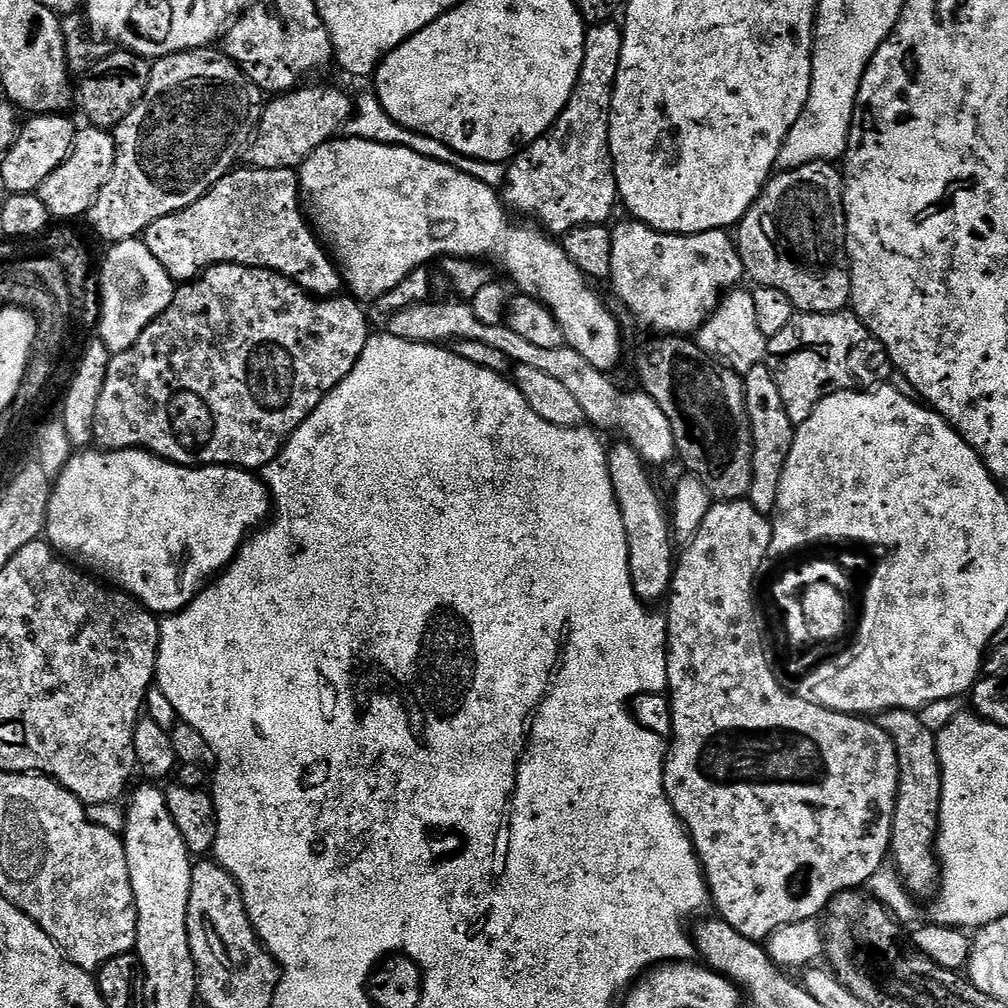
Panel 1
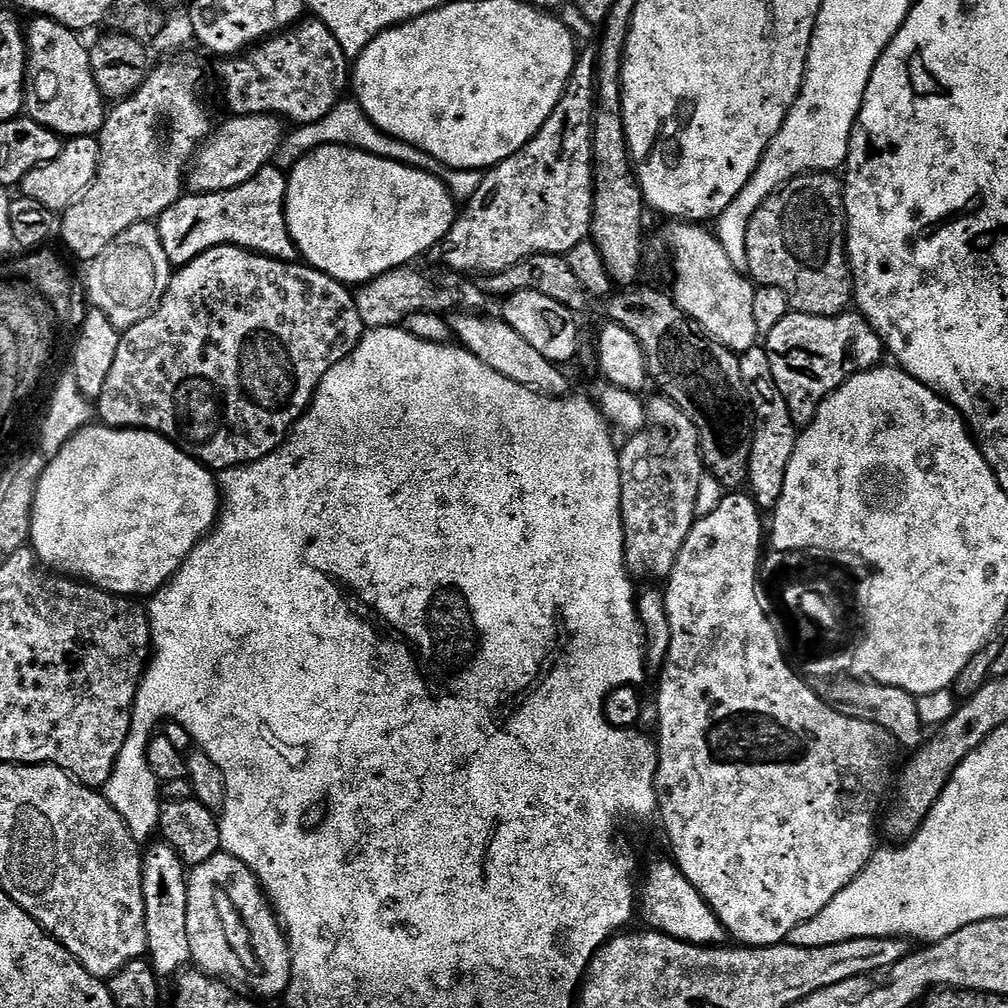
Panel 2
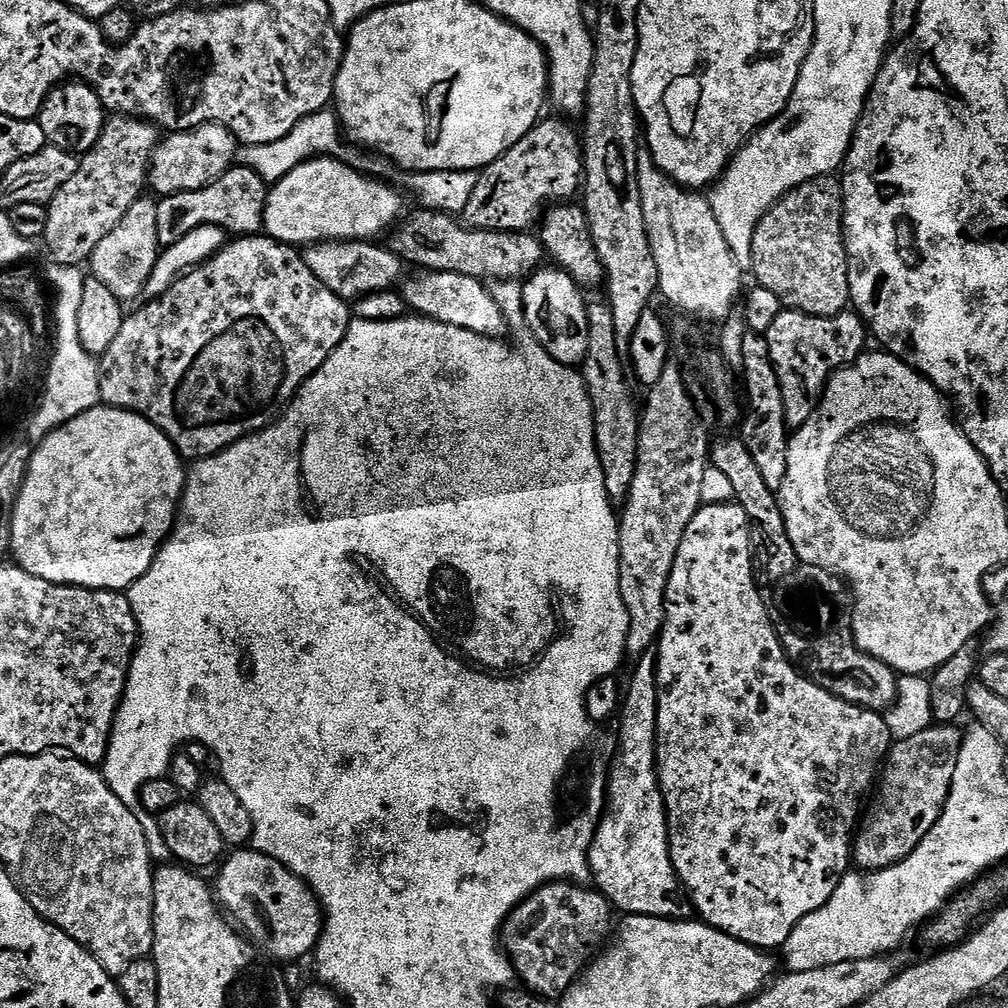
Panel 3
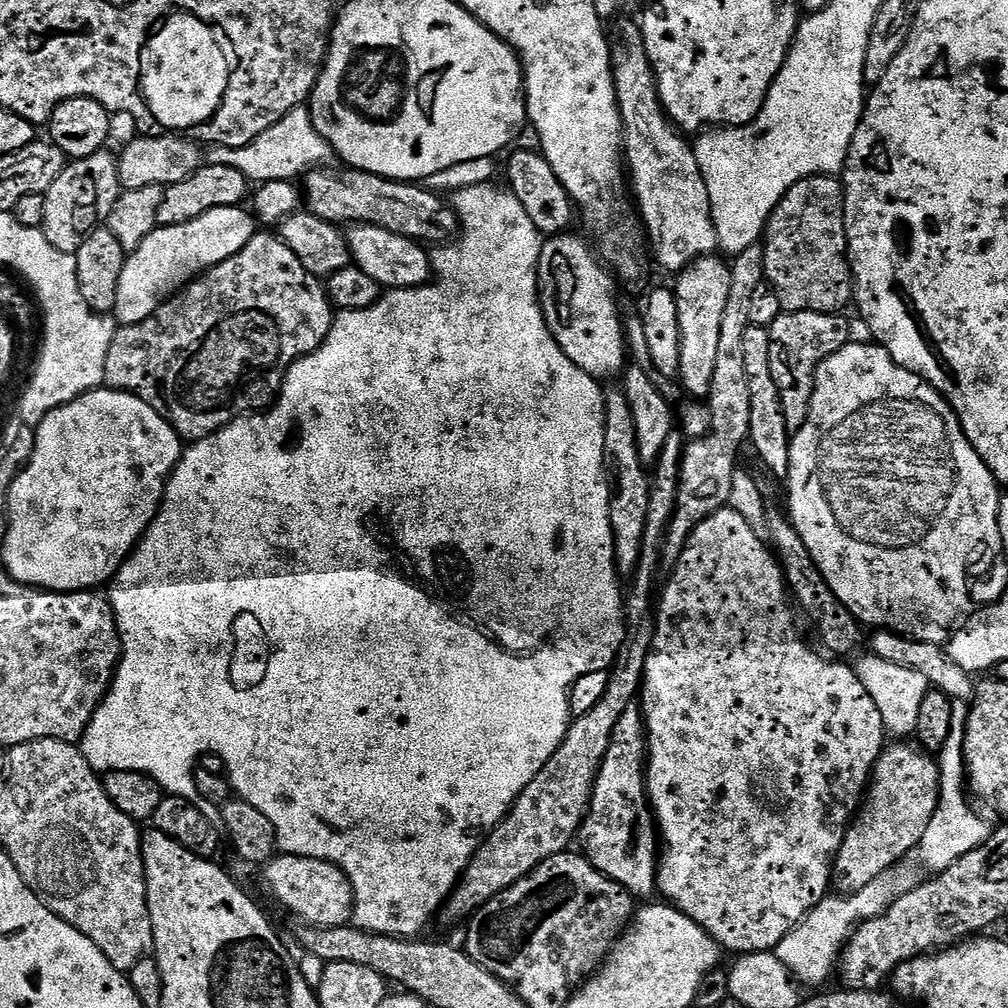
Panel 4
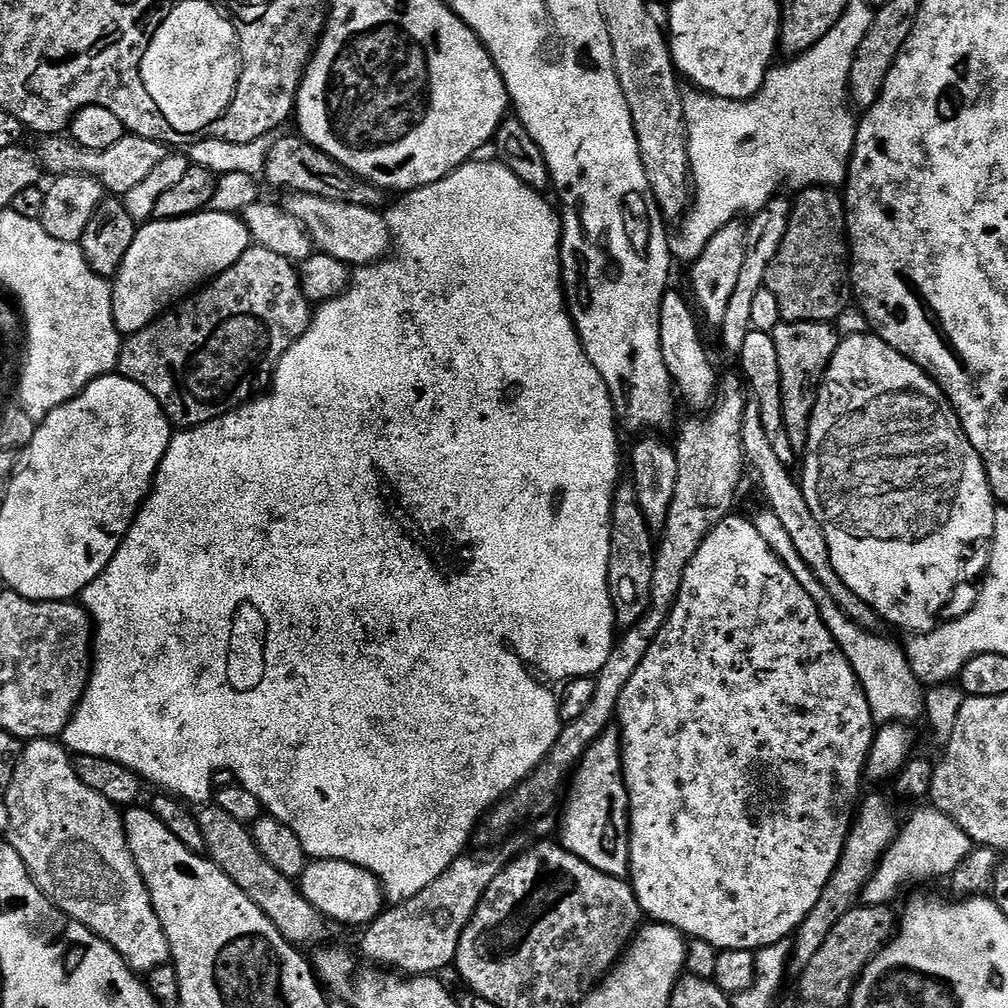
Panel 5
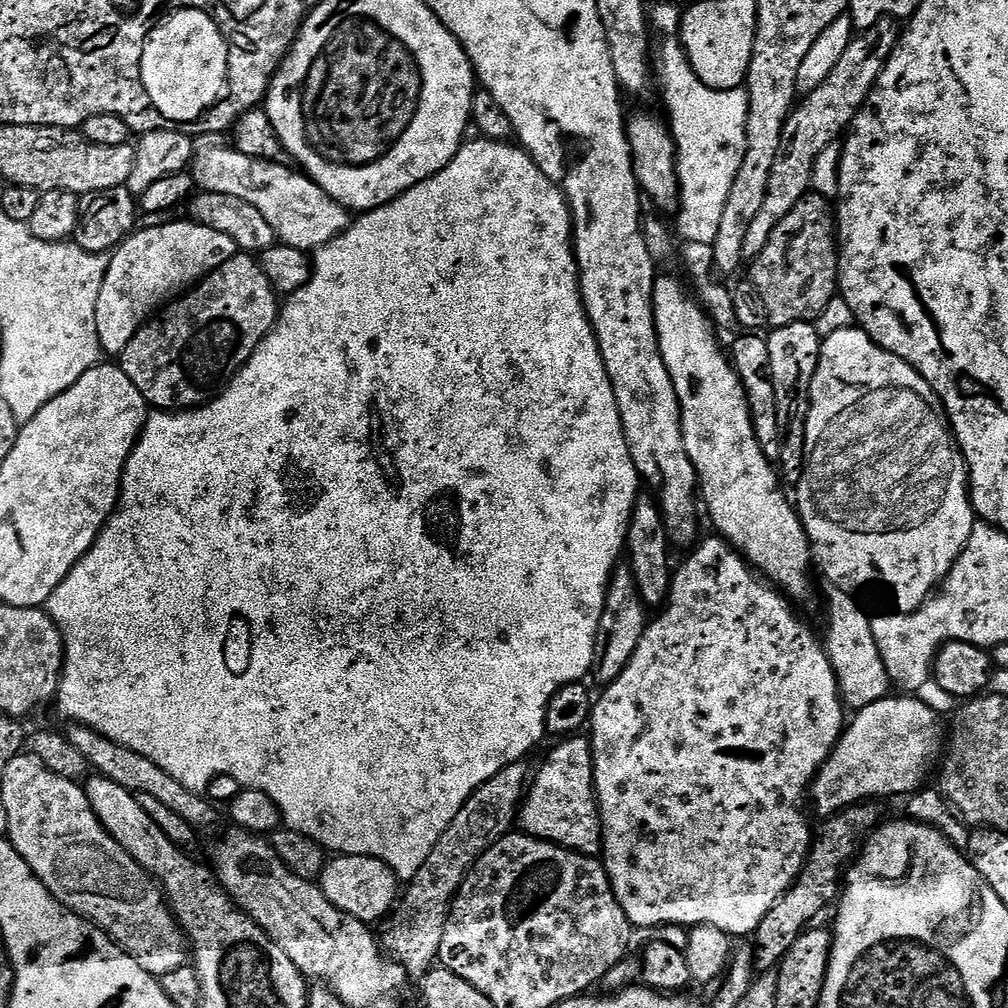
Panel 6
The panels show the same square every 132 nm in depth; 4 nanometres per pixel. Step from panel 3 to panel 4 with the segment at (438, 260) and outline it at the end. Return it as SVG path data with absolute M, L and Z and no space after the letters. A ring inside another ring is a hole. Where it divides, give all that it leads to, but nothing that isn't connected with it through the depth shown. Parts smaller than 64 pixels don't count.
M316 167L302 176L302 200L307 211L337 226L373 224L425 246L443 246L458 232L456 209L443 195L416 182L388 180L357 168L331 172L331 167Z

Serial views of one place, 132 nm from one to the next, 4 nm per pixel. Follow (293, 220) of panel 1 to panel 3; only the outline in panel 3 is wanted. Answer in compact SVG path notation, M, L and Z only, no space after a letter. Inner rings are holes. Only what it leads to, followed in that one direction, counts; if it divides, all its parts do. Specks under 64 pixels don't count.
M233 166L229 168L226 174L222 174L222 178L218 178L213 184L206 186L202 190L183 192L182 194L174 194L161 199L156 206L158 210L158 238L161 245L167 246L178 242L186 233L192 232L196 228L201 228L204 224L218 226L228 234L259 233L264 227L264 211L268 201L268 189L269 185L252 168Z

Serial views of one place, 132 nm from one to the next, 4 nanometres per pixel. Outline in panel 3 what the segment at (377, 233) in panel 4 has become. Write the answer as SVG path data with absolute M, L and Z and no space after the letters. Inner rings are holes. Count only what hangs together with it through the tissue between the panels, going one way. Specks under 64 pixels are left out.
M421 271L419 275L420 277L413 284L405 283L402 288L404 301L408 303L413 313L448 326L470 330L479 336L500 338L505 335L503 333L504 314L496 305L495 298L484 289L487 287L481 281L470 278L466 274L450 274L449 272Z

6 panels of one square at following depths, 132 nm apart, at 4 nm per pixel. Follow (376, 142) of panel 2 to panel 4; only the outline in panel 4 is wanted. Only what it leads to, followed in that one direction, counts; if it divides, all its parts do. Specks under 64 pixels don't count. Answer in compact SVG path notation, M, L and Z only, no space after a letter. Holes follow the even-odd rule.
M303 104L284 115L278 123L260 134L248 146L230 148L215 145L205 153L204 160L210 165L234 166L251 183L261 184L266 181L297 179L316 167L331 165L335 156L332 147L314 125L311 109Z

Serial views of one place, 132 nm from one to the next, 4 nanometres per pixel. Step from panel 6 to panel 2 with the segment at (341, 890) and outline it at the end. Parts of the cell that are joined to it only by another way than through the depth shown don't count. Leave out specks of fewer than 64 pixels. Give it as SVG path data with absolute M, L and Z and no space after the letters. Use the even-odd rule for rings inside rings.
M222 850L191 869L187 892L187 937L197 969L224 982L237 980L240 984L248 984L247 991L257 992L252 993L257 997L283 997L292 981L292 958L283 947L268 949L275 928L278 924L273 909L266 903L260 881L246 862Z

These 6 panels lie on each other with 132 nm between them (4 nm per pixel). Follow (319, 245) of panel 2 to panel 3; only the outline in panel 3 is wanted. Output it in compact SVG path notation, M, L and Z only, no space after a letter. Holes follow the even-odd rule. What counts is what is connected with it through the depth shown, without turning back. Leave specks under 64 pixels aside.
M343 159L307 160L269 187L263 231L281 244L293 246L323 244L325 240L372 242L384 231L387 233L395 229L405 215L404 200L400 194L399 187L391 188L380 178L352 168Z

